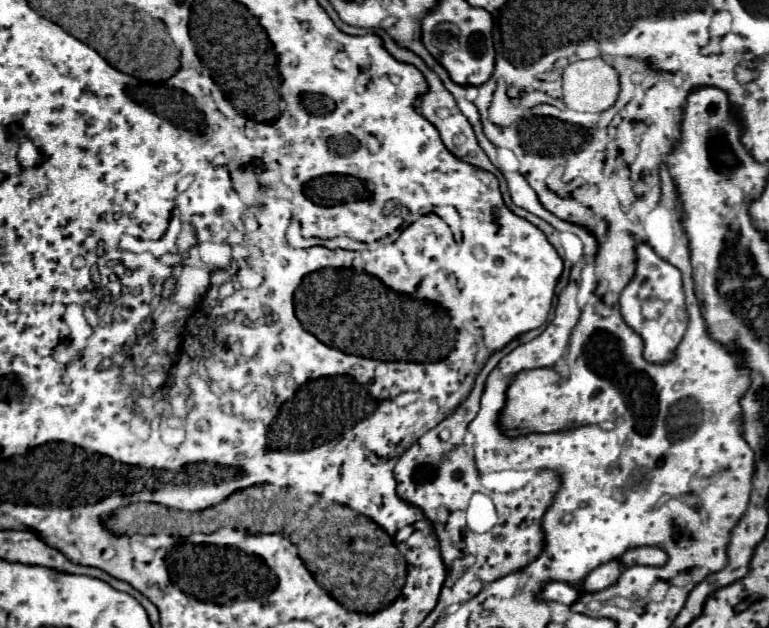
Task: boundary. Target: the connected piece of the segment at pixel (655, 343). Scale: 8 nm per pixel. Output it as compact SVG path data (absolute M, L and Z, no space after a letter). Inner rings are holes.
M648 244L636 246L636 274L620 296L620 312L622 312L624 322L642 338L644 358L648 362L660 364L660 362L672 360L674 350L680 344L680 340L686 332L686 326L688 326L682 276L680 276L680 270L676 266L662 260ZM654 302L657 302L657 314L655 314L655 318L647 320L642 315L642 307L650 306L653 311Z

